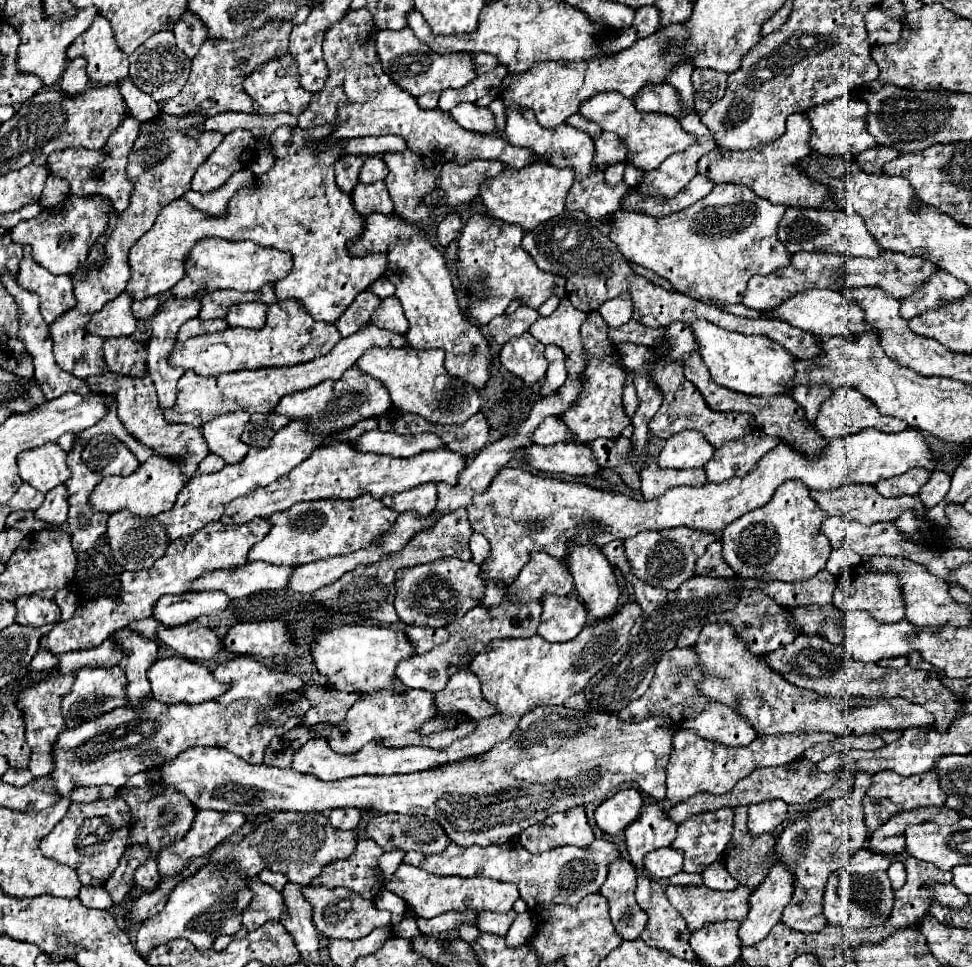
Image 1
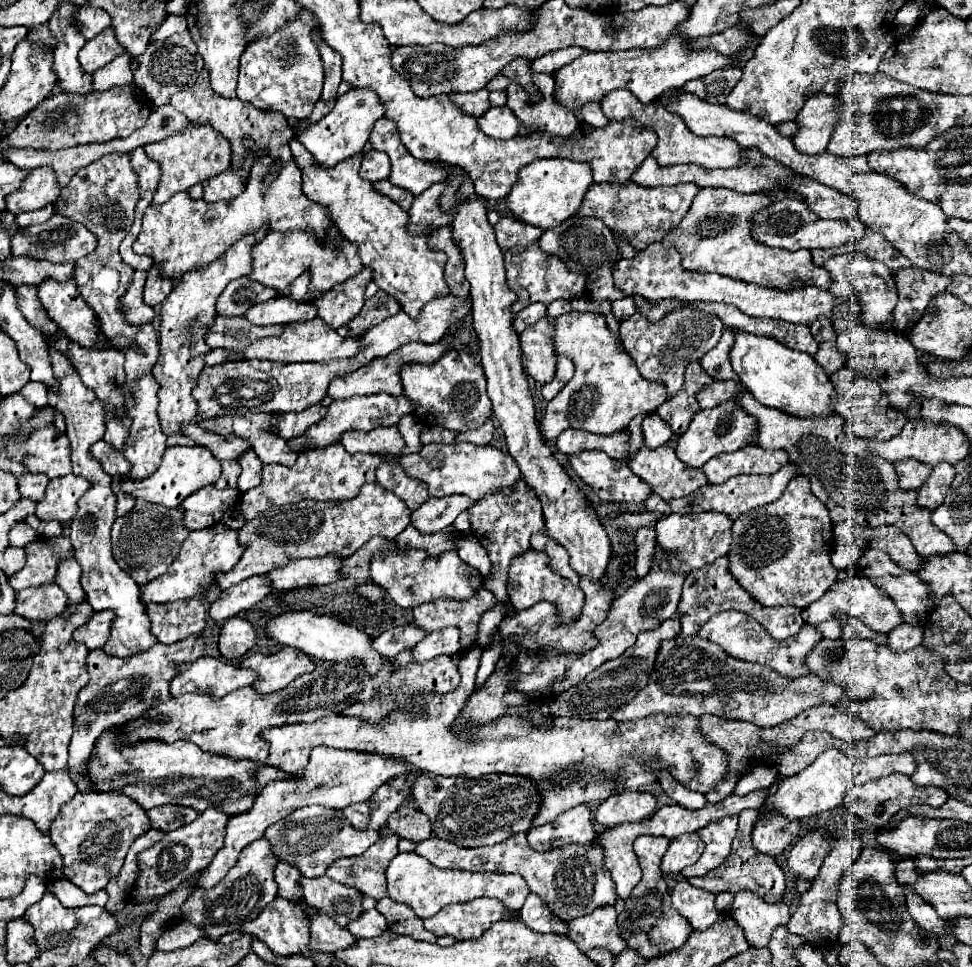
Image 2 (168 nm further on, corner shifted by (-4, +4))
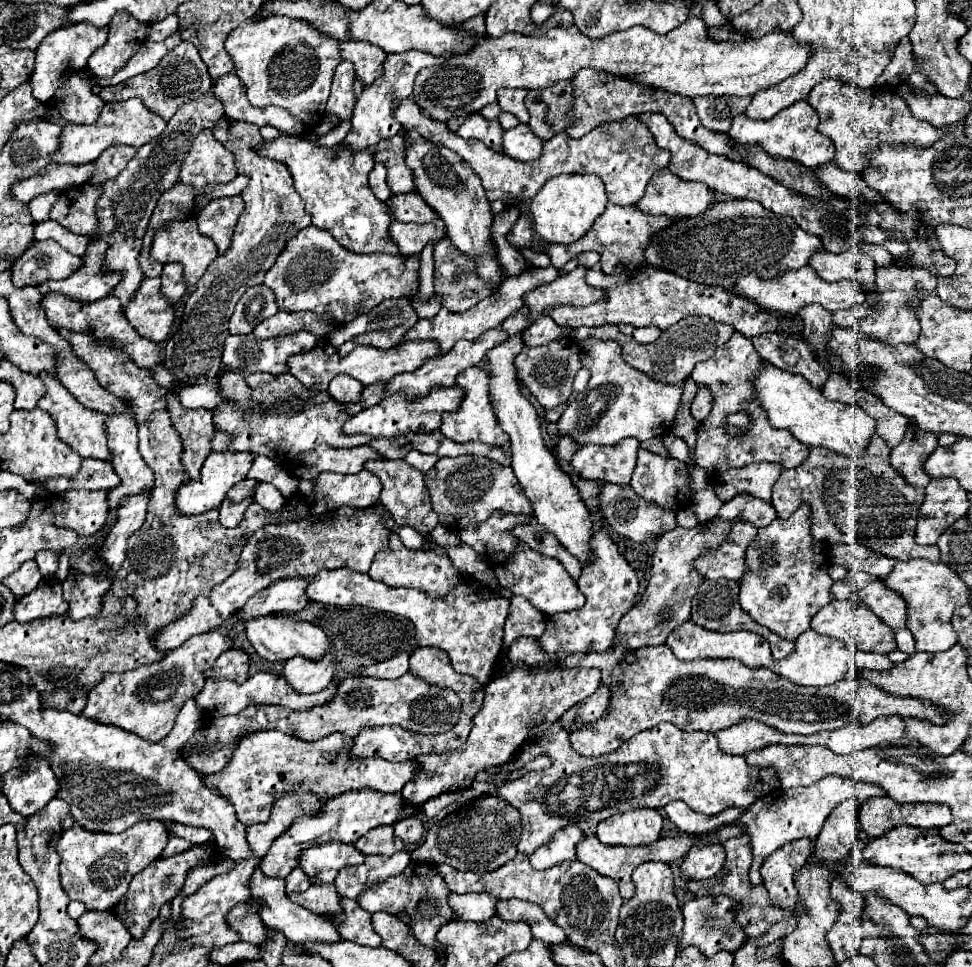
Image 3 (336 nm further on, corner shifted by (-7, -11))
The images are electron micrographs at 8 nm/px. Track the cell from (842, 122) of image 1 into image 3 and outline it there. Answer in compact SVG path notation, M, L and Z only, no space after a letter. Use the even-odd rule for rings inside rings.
M805 100L805 102L795 102L793 106L781 110L771 120L751 120L747 114L739 114L739 116L735 116L735 122L731 124L727 134L731 136L731 140L735 140L739 144L761 146L773 158L795 160L807 168L817 168L835 156L833 142L827 136L821 136L817 132L817 124L819 124L819 116Z

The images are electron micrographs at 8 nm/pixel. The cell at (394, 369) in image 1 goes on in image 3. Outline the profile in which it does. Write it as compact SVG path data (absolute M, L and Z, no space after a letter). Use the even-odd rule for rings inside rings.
M467 368L465 372L459 374L457 386L461 386L465 390L465 398L459 406L459 412L449 412L443 416L443 424L441 424L441 432L453 440L453 442L471 442L471 440L479 440L485 444L495 444L495 446L505 446L509 442L509 436L499 428L495 414L493 414L493 404L491 404L491 394L489 394L489 374L483 368Z

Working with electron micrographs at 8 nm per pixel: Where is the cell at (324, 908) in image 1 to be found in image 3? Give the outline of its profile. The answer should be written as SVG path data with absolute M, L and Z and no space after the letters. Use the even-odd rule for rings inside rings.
M321 884L321 886L309 886L307 892L301 894L291 894L289 896L293 902L299 906L307 908L309 912L315 914L337 914L341 916L341 906L339 906L339 894L335 884Z

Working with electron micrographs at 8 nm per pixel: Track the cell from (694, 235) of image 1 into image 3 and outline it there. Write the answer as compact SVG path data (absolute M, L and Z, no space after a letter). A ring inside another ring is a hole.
M803 266L799 270L791 270L787 272L785 276L781 278L773 278L773 280L759 280L759 276L755 274L749 274L745 278L739 278L737 284L735 284L737 292L747 296L749 300L757 302L759 306L763 308L771 308L771 310L779 310L779 312L785 312L787 316L795 316L795 312L807 304L821 304L825 310L849 310L861 302L865 302L865 292L857 286L857 282L853 280L839 280L835 284L831 282L825 282L817 276L815 270L811 270L809 266Z

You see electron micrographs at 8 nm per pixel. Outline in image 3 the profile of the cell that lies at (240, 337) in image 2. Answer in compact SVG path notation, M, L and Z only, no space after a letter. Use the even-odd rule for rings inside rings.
M297 332L297 334L269 338L269 340L259 340L253 334L247 334L247 336L229 336L225 340L225 348L223 348L223 364L229 366L231 370L241 370L243 374L249 374L249 372L267 372L267 374L279 376L279 374L289 372L287 360L291 356L309 352L311 348L315 348L317 342L319 342L319 338L313 336L311 332Z

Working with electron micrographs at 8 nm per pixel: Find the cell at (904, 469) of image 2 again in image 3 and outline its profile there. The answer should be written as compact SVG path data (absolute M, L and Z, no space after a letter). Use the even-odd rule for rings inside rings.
M909 424L905 438L897 448L891 450L891 464L897 472L905 476L911 486L925 488L931 482L931 476L923 472L923 460L927 460L927 452L937 448L937 436L931 432L923 432Z

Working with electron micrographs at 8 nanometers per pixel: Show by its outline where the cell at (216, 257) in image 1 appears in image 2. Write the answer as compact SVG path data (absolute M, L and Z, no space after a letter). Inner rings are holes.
M272 231L252 249L252 273L250 277L266 287L274 287L280 291L280 295L286 295L288 285L304 271L310 271L310 279L314 287L322 285L322 293L332 289L334 285L346 281L348 277L356 275L362 267L362 261L356 253L356 247L348 243L346 239L340 241L340 247L334 249L334 245L320 245L314 235L306 231Z

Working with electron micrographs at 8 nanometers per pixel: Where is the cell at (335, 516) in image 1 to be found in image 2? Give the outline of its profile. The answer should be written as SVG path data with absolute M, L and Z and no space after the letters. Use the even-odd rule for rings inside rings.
M378 483L364 485L360 493L348 501L304 499L296 505L268 509L240 529L240 543L246 545L246 551L234 569L216 575L216 583L220 589L228 589L230 585L236 585L252 575L264 575L300 557L324 557L324 553L348 557L374 535L396 539L410 525L410 521L411 511L404 501L400 501L394 493L388 493Z

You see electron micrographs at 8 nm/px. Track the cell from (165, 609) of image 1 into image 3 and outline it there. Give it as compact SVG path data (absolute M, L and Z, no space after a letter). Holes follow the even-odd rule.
M277 580L275 584L269 584L253 598L249 598L243 612L247 616L265 616L271 614L271 610L279 614L299 612L311 602L305 594L307 584L309 580Z

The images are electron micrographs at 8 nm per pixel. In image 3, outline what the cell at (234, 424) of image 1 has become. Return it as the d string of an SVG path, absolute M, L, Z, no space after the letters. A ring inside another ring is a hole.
M263 482L255 488L255 502L259 502L265 510L279 510L285 500L277 488Z

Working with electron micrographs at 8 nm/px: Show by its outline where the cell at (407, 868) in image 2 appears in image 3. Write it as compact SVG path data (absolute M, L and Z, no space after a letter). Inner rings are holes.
M481 892L481 894L451 894L449 904L457 914L457 920L469 922L483 922L495 916L495 896Z

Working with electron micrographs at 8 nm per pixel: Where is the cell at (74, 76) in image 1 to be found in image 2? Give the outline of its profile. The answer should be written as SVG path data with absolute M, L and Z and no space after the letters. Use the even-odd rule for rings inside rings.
M112 27L104 29L104 33L86 41L82 51L78 53L78 61L86 73L94 73L96 69L110 63L114 57L124 53L124 47L116 41Z

